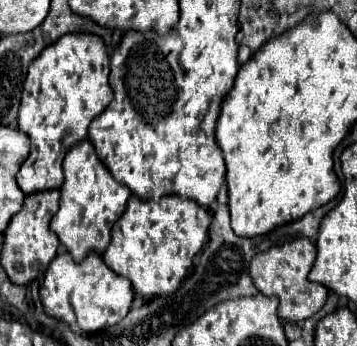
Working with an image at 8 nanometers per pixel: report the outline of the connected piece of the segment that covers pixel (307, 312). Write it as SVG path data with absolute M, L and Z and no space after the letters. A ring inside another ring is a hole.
M297 238L283 246L273 246L267 252L261 252L251 262L251 278L257 290L265 296L279 298L279 320L283 324L297 324L311 318L327 302L327 288L323 284L313 284L307 274L317 260L317 248L309 238Z

